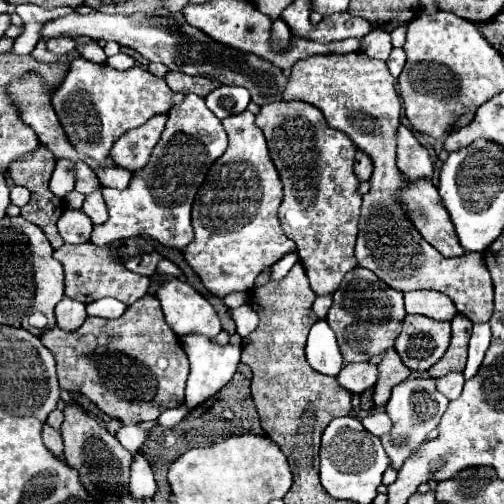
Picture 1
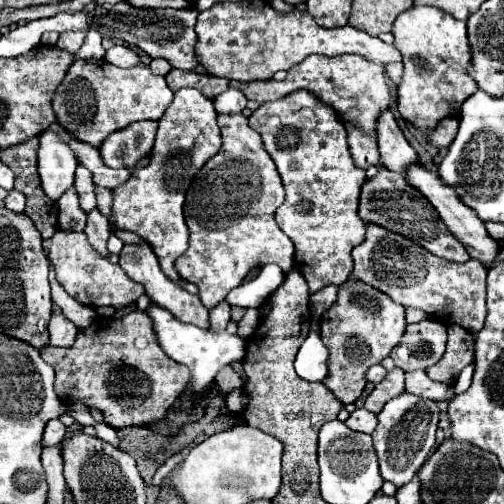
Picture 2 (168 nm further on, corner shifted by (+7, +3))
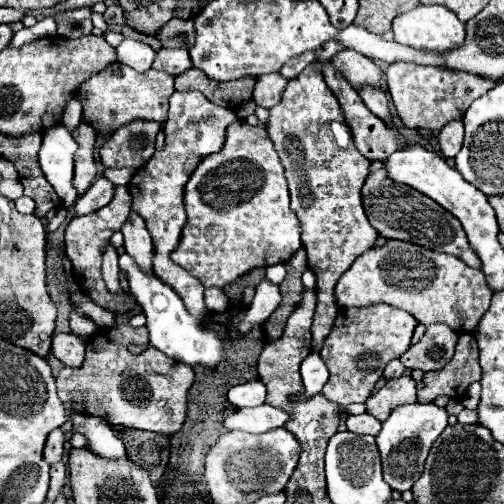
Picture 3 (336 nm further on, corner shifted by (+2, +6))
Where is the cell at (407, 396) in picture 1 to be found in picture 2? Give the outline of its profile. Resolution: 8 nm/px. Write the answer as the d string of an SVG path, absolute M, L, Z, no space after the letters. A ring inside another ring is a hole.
M403 393L391 401L385 403L383 411L377 415L379 423L377 429L371 433L373 447L379 457L379 469L381 477L385 481L391 481L397 487L407 485L419 467L429 457L431 449L435 447L435 431L439 423L439 409L435 401L423 399L411 393Z

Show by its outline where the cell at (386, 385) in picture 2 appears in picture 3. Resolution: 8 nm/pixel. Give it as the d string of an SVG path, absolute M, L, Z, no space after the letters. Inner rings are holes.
M400 376L388 380L374 396L366 400L366 412L370 412L380 422L386 420L386 416L400 404L416 402L416 382L412 376Z

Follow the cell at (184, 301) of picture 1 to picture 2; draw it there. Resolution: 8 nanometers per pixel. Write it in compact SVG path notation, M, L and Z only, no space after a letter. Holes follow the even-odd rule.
M139 243L139 245L125 245L119 253L119 265L123 267L123 271L127 271L127 275L141 283L145 287L145 293L149 295L149 299L153 303L157 303L159 307L171 311L179 321L183 323L191 323L191 325L197 325L201 329L207 329L209 327L209 311L205 309L205 305L199 301L199 297L191 295L189 291L181 289L179 285L175 285L171 279L165 277L165 273L161 271L159 263L157 263L157 257L153 253L153 249L147 245L147 243Z

